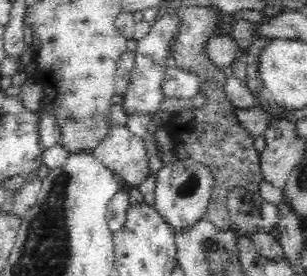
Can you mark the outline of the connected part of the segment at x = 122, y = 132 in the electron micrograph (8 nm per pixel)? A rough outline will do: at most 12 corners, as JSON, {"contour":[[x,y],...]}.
{"contour":[[127,125],[113,126],[94,148],[125,184],[151,174],[145,141]]}

